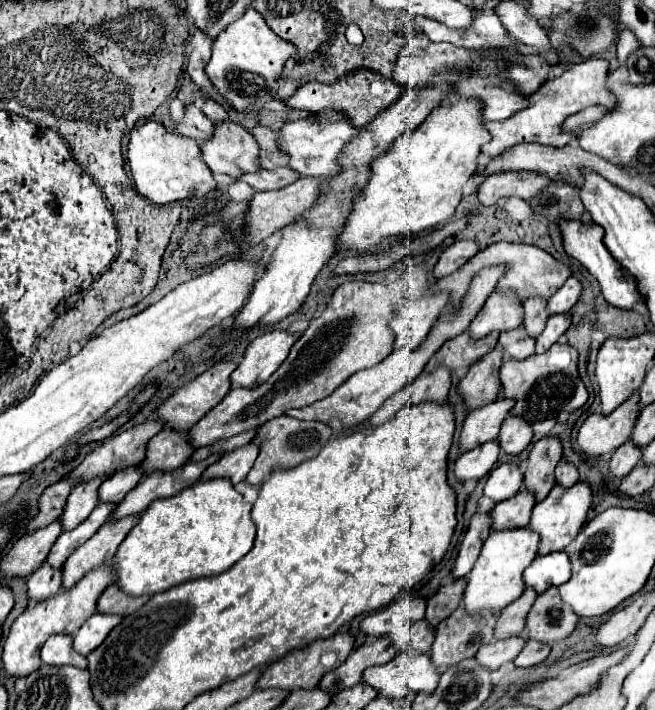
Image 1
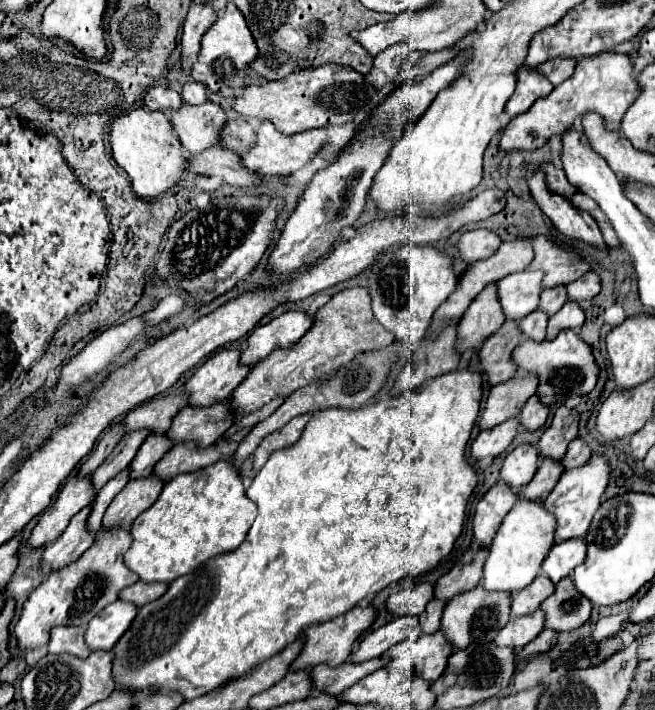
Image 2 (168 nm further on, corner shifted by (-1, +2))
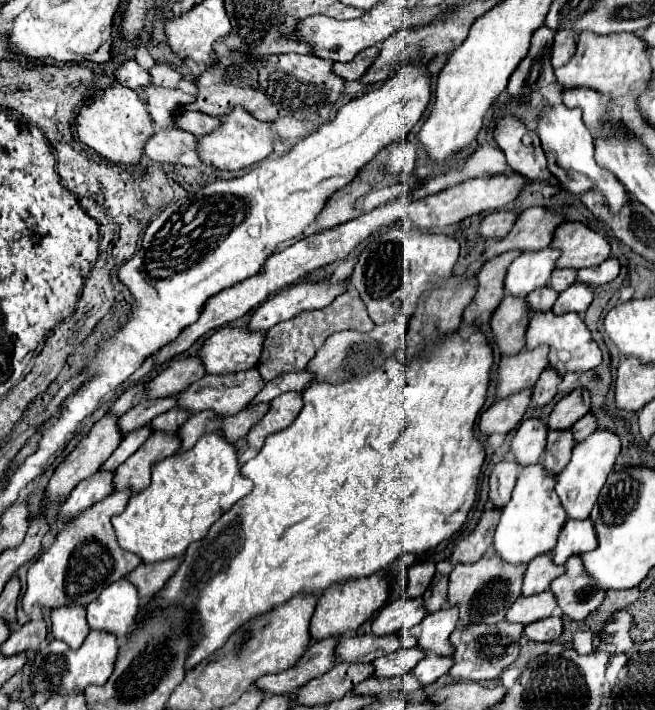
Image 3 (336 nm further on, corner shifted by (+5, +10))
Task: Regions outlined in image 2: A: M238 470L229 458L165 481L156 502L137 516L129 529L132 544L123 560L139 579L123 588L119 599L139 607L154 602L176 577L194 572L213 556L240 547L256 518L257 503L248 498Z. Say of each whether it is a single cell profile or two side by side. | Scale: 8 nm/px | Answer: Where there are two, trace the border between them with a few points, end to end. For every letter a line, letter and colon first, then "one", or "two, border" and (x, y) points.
A: two, border (139, 579), (145, 582), (164, 581), (168, 583)

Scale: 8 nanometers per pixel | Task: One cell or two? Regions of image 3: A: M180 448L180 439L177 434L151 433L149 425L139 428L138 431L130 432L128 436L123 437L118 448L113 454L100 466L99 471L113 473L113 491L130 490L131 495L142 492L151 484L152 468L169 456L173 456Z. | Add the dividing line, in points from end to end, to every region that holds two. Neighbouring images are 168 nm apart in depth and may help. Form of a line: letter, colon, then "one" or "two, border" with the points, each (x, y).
A: two, border (151, 433), (140, 447), (113, 473)

